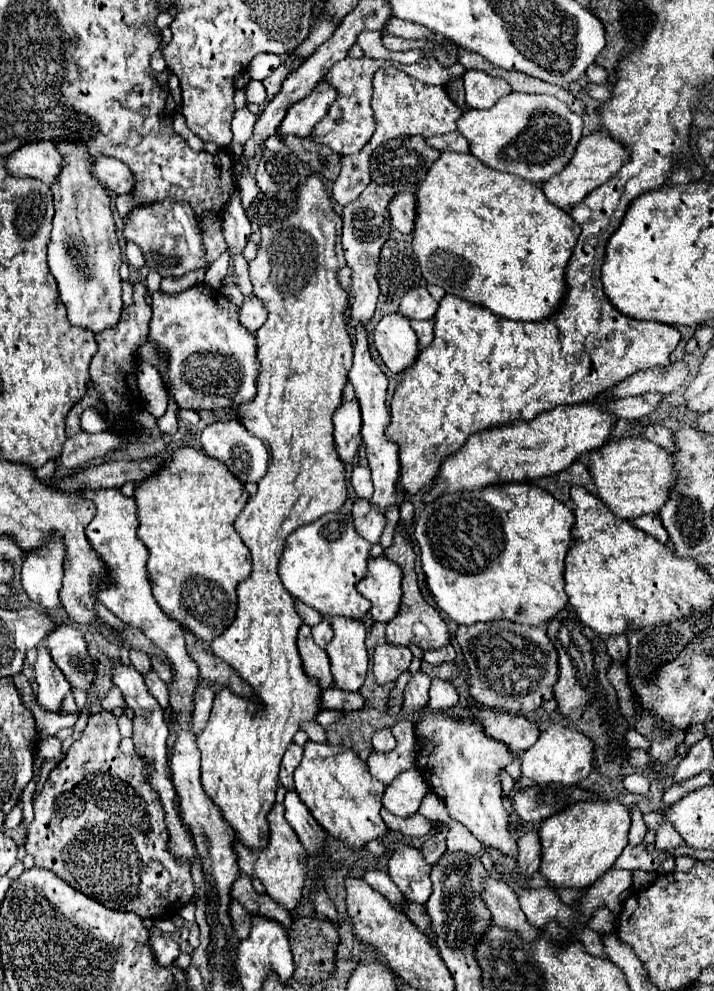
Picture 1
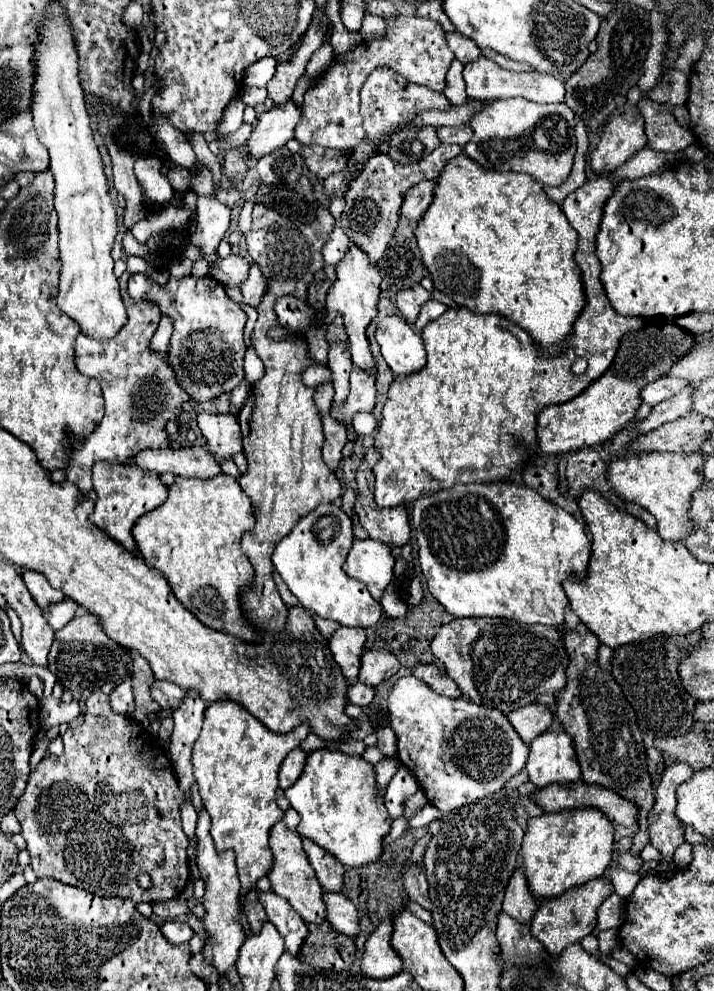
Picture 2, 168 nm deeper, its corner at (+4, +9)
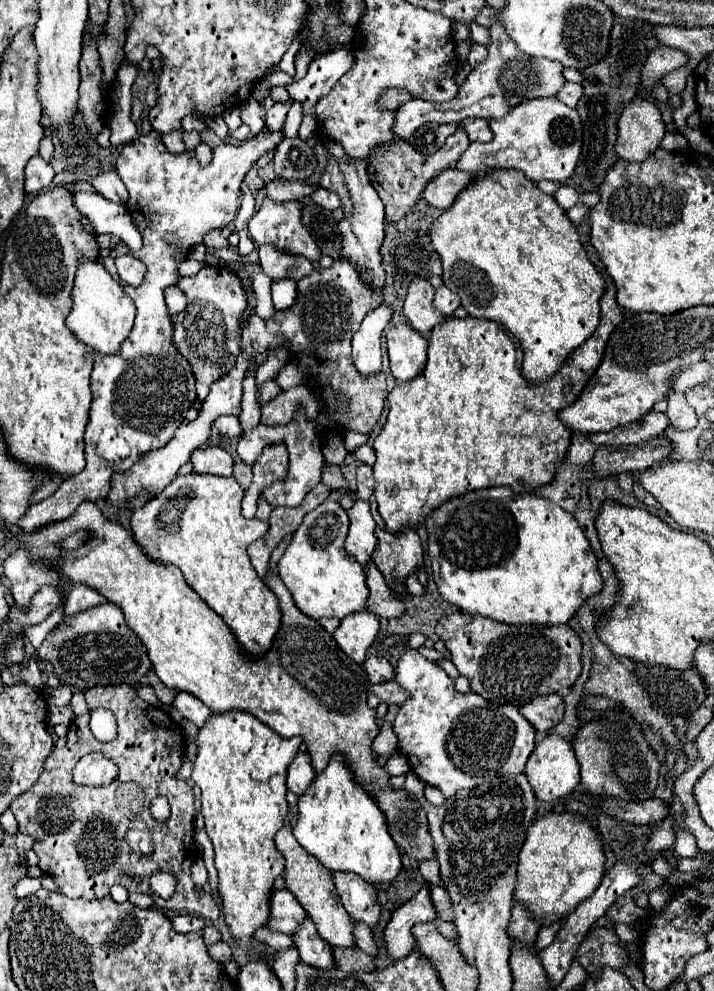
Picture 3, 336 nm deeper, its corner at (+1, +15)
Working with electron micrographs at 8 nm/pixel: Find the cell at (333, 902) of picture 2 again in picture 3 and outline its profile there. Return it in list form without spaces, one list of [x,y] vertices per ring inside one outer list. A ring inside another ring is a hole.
[[[355,923],[355,939],[357,939],[357,947],[363,951],[363,953],[367,953],[367,955],[371,955],[371,957],[375,957],[377,955],[377,951],[379,951],[379,947],[377,947],[377,941],[373,939],[373,933],[371,933],[371,929],[365,925],[365,923]]]

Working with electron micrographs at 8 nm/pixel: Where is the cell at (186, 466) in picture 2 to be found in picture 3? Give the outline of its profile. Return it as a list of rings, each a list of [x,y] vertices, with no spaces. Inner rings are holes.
[[[201,447],[191,455],[195,473],[223,475],[229,477],[233,473],[233,457],[223,447]]]

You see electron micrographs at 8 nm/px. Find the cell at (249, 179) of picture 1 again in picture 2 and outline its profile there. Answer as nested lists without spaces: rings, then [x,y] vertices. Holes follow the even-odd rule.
[[[246,201],[243,205],[242,211],[239,215],[238,219],[238,229],[242,234],[248,233],[251,229],[252,225],[252,210],[254,208],[254,204]]]

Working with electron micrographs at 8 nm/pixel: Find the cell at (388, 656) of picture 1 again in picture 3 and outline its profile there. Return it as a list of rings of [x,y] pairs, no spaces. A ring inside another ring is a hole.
[[[371,655],[365,659],[363,667],[365,667],[365,673],[367,673],[371,683],[385,683],[385,681],[391,681],[395,677],[395,669],[387,657]]]

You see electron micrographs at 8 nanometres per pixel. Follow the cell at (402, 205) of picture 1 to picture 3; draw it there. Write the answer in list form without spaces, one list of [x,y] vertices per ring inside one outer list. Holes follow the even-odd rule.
[[[445,169],[435,179],[431,179],[423,191],[427,203],[437,209],[447,209],[453,205],[457,195],[475,181],[475,175],[469,175],[459,169]]]

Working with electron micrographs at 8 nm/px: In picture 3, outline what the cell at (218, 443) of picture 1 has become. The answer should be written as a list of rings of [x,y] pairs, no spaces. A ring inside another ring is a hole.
[[[221,415],[215,419],[215,429],[223,435],[223,437],[239,437],[241,435],[241,427],[239,427],[239,419],[235,415]]]

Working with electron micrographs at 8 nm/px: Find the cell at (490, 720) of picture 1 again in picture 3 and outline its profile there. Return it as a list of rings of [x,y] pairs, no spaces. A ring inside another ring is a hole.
[[[551,693],[547,697],[537,697],[531,703],[523,705],[521,715],[535,727],[537,733],[547,733],[551,727],[555,727],[563,719],[563,701],[559,693]]]

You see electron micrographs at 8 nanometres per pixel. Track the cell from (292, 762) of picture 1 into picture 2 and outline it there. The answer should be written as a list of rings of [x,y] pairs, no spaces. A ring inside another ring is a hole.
[[[300,747],[288,753],[288,757],[282,761],[280,771],[278,771],[280,789],[288,789],[288,787],[298,779],[298,775],[302,773],[304,761],[306,761],[306,753],[304,753]]]

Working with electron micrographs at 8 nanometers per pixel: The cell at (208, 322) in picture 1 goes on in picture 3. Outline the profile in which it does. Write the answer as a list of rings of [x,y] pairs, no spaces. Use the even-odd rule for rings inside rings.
[[[205,265],[197,275],[181,277],[177,287],[185,293],[187,307],[175,317],[173,341],[179,353],[191,363],[197,379],[197,399],[203,401],[209,395],[211,385],[235,365],[241,339],[239,317],[247,307],[247,299],[241,279],[231,273],[231,269],[225,269],[225,265]]]

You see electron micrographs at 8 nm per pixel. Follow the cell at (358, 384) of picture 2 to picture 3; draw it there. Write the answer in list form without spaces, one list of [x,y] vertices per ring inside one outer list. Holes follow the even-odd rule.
[[[389,305],[375,307],[361,323],[353,337],[353,363],[363,377],[381,371],[381,333],[391,321],[393,309]]]

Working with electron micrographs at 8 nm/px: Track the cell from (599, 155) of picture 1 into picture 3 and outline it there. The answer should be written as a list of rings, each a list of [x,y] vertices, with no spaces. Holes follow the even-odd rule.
[[[635,97],[621,113],[619,139],[615,151],[625,161],[645,161],[661,143],[665,123],[659,107],[651,99]]]

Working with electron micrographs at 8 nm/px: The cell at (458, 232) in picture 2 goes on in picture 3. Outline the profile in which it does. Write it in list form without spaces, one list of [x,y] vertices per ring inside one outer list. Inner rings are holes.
[[[493,171],[485,177],[477,177],[477,181],[471,183],[465,191],[461,191],[457,201],[449,209],[445,209],[445,213],[433,223],[431,241],[433,241],[435,251],[443,259],[443,283],[449,289],[453,289],[453,293],[457,293],[461,297],[461,305],[465,307],[465,311],[475,319],[491,319],[491,321],[501,323],[505,329],[509,329],[519,339],[521,349],[523,349],[521,371],[523,371],[523,377],[527,377],[527,381],[531,381],[533,385],[541,385],[541,381],[555,375],[555,371],[559,371],[567,363],[567,357],[595,333],[595,329],[599,325],[599,313],[601,313],[599,301],[605,293],[605,277],[589,261],[585,245],[581,243],[573,223],[565,217],[565,211],[557,205],[557,201],[551,195],[545,195],[543,191],[539,191],[535,183],[531,185],[531,181],[523,173],[519,173],[519,171]]]

